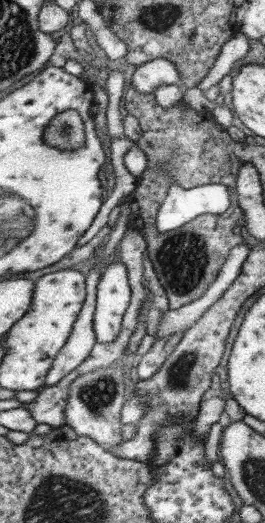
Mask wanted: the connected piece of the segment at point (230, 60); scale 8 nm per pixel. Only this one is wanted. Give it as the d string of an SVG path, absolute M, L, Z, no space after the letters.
M241 30L235 32L232 36L232 39L225 43L225 46L222 48L221 55L218 58L217 63L214 65L214 68L211 70L210 75L198 85L200 90L207 91L211 86L217 86L231 74L233 66L245 58L245 54L249 52L249 39L248 36L243 33Z

